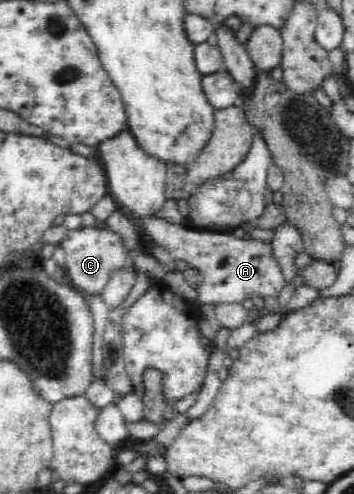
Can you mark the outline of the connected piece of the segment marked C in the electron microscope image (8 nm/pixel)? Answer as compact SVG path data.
M81 226L79 229L67 229L61 243L66 255L67 281L75 290L85 295L102 295L111 275L121 271L130 262L122 237L107 226Z

